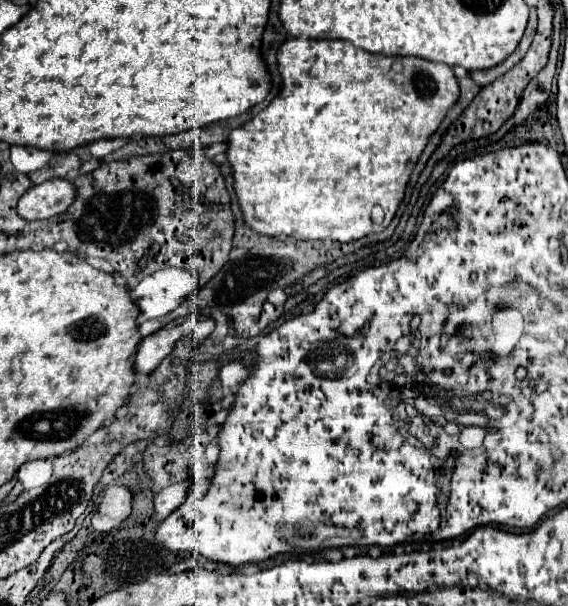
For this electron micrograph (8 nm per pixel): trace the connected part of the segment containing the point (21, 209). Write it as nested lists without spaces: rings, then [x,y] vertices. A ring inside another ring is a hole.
[[[53,178],[31,186],[17,202],[17,214],[25,220],[43,220],[61,214],[75,198],[75,186],[69,180]]]

